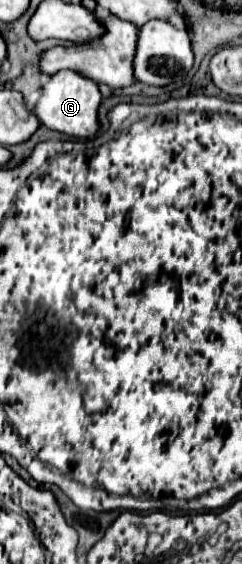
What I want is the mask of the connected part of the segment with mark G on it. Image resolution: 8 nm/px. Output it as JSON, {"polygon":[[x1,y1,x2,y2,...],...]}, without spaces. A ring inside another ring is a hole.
{"polygon":[[58,71,52,77,52,81,42,87,42,97,34,113,40,119,40,123,52,131,60,131,76,139,92,139,100,131,100,119,98,119,100,103,102,103,102,93,96,81,76,71]]}

